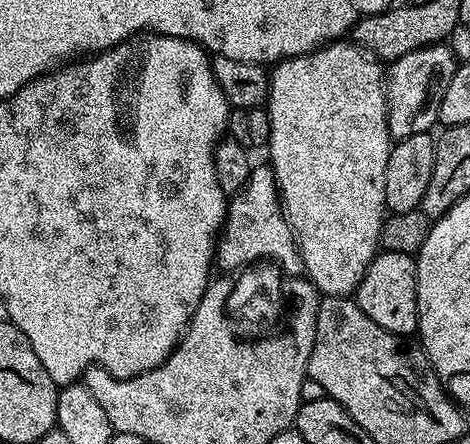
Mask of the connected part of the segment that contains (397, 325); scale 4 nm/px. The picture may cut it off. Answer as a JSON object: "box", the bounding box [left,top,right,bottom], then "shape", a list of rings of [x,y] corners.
{"box":[353,250,419,337],"shape":[[[380,250],[369,269],[365,269],[365,277],[353,296],[355,304],[361,313],[365,313],[365,317],[369,317],[369,321],[377,321],[381,329],[400,337],[414,336],[419,330],[415,260],[413,255]]]}

